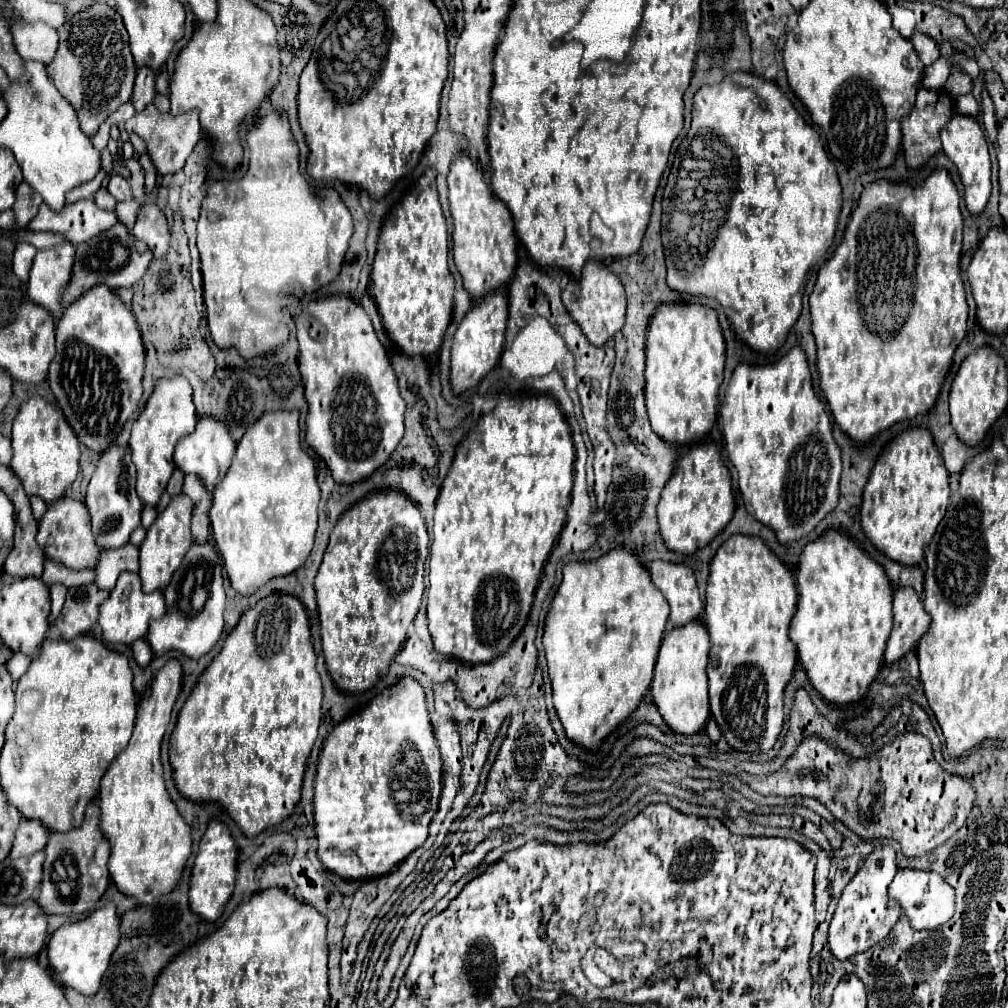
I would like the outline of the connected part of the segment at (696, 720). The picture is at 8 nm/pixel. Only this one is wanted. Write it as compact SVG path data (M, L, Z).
M699 621L683 625L683 629L665 631L655 663L651 681L653 701L665 719L665 723L683 735L693 735L705 727L709 717L709 695L707 695L707 657L709 657L709 633Z

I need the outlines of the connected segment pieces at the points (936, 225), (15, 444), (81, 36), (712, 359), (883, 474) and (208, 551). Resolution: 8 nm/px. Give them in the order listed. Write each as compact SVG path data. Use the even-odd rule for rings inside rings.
M933 169L931 175L920 185L906 185L906 182L873 181L871 185L865 187L861 193L861 199L857 203L857 209L851 213L851 223L845 229L841 245L835 249L833 257L819 269L815 289L809 297L811 305L811 321L813 321L813 337L817 343L817 369L819 369L819 385L821 391L829 403L829 409L833 413L835 423L855 441L855 443L865 443L871 437L875 437L879 431L889 429L897 421L911 419L917 415L927 413L941 391L941 385L945 381L945 375L951 367L953 353L961 339L965 337L965 321L967 321L967 301L965 301L965 287L961 279L961 269L959 269L959 257L961 257L961 233L963 233L963 215L959 211L959 193L953 183L953 177L947 169ZM869 219L875 219L871 223Z
M33 395L21 403L11 427L13 459L9 467L23 481L27 495L37 495L51 503L65 495L65 489L75 481L79 471L79 439L71 425L67 425L63 411L43 397Z
M95 3L89 9L71 15L59 29L59 51L47 65L47 73L59 93L77 111L81 131L87 137L93 137L109 113L113 113L121 103L127 103L133 93L137 69L119 13L105 3Z
M663 303L647 327L645 401L651 427L671 445L701 441L717 419L717 389L723 381L725 341L717 313L695 303Z
M915 427L897 435L879 455L863 491L861 527L873 545L901 565L923 559L923 547L935 535L949 505L949 473L929 431Z
M213 541L191 543L191 549L183 557L179 569L173 573L165 593L165 615L151 621L147 631L147 643L155 655L177 649L191 659L205 655L223 633L223 611L225 611L225 589L223 589L223 565Z

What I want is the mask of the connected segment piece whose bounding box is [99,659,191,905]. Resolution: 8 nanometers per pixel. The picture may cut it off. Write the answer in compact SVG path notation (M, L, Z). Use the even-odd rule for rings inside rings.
M169 659L151 681L147 693L141 695L137 707L135 731L123 753L115 757L101 779L99 807L101 807L101 829L109 839L109 873L115 887L135 897L141 905L157 903L161 893L171 891L191 853L189 825L171 801L161 767L161 741L167 731L171 709L179 697L183 681L183 669L177 659ZM149 893L151 901L145 903Z

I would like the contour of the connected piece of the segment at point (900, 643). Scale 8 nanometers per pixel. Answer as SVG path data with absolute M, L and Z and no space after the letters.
M895 589L893 597L893 629L885 647L885 663L899 661L907 651L915 649L919 637L929 627L929 615L923 607L921 597L909 589Z

